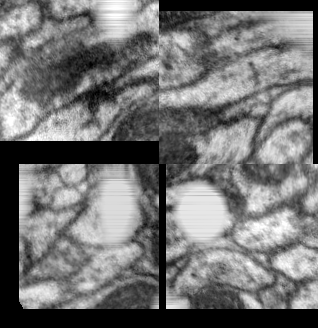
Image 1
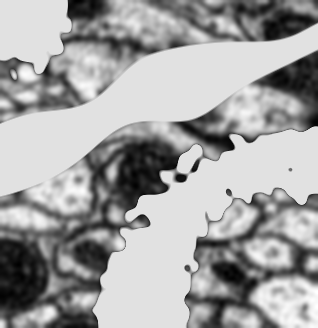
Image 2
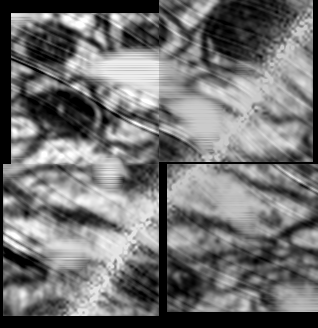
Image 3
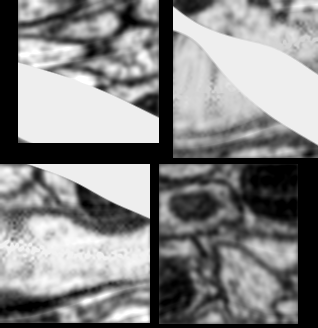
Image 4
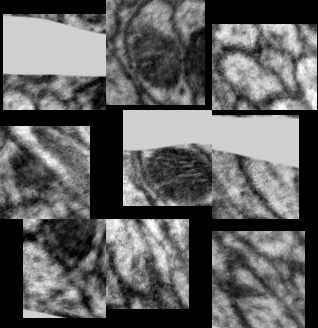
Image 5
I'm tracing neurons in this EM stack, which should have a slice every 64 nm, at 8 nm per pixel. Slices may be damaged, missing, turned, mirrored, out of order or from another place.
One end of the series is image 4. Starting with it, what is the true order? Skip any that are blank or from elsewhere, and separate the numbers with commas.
4, 2, 1, 5, 3

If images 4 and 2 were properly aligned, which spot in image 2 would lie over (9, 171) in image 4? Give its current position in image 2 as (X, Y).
(276, 223)

